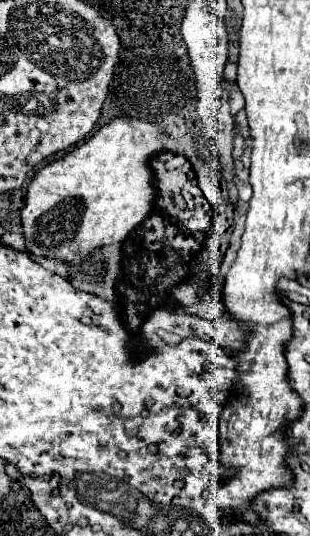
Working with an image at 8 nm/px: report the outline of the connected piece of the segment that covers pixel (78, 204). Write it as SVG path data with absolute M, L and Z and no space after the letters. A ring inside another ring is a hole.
M119 117L103 125L87 143L67 153L63 159L49 163L33 177L27 189L27 203L21 211L25 251L35 257L51 257L69 265L81 265L93 257L93 251L121 243L147 213L155 201L155 187L149 169L149 157L163 151L161 127L147 123L145 119Z

